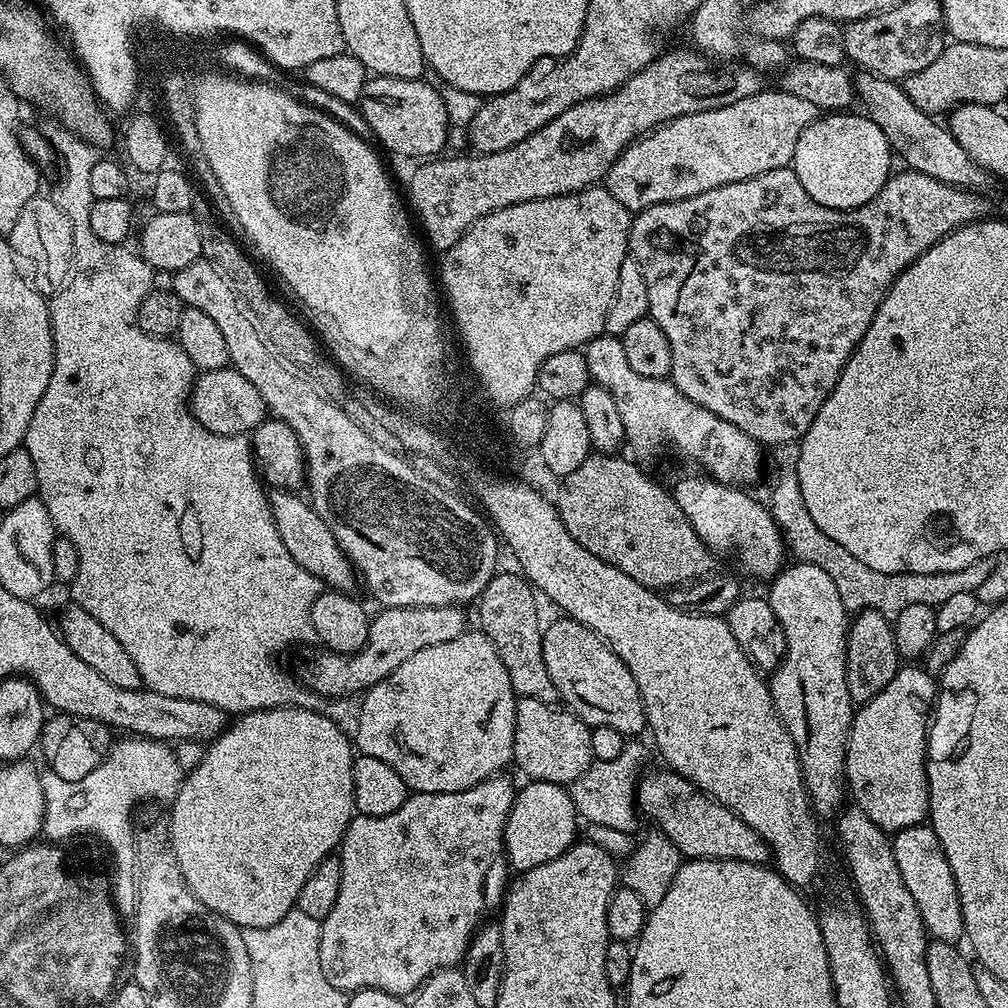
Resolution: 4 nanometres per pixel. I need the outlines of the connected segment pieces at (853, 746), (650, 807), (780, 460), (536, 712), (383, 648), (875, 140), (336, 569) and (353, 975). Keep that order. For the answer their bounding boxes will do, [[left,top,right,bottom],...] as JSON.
[[844,666,938,834],[636,770,770,865],[770,443,996,614],[512,697,593,786],[298,606,466,697],[792,114,894,210],[268,490,358,593],[320,774,517,998]]

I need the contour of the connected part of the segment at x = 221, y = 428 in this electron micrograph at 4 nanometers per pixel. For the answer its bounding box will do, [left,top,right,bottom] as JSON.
[190,366,269,436]

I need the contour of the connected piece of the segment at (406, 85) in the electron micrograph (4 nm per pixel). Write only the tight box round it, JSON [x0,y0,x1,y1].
[358,76,450,158]

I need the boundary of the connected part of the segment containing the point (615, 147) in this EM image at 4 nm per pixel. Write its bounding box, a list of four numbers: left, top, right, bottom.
[408,51,762,253]

